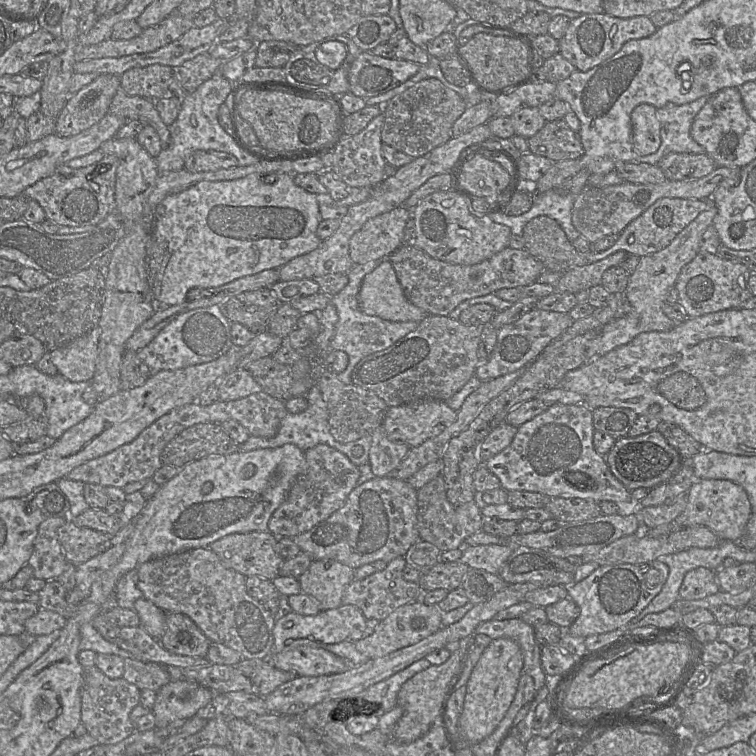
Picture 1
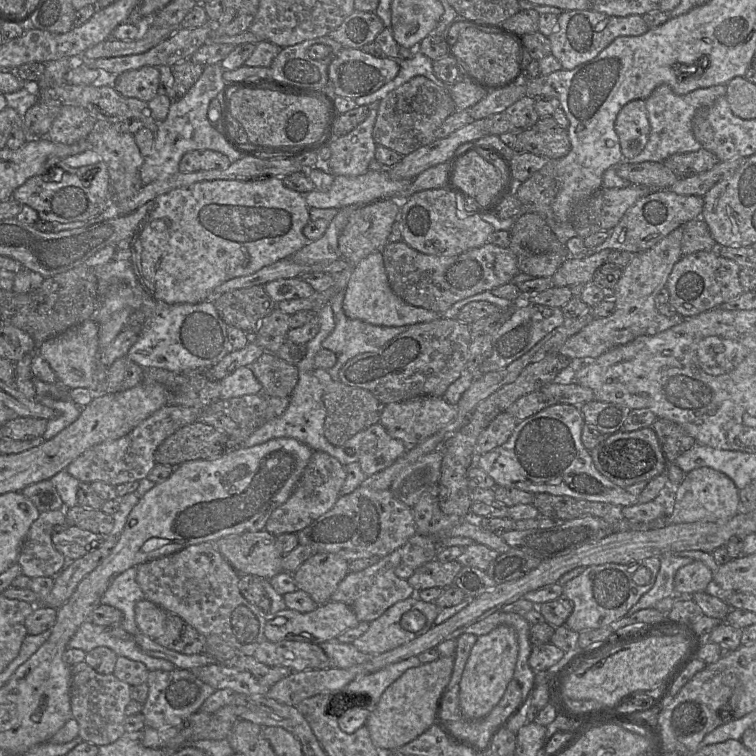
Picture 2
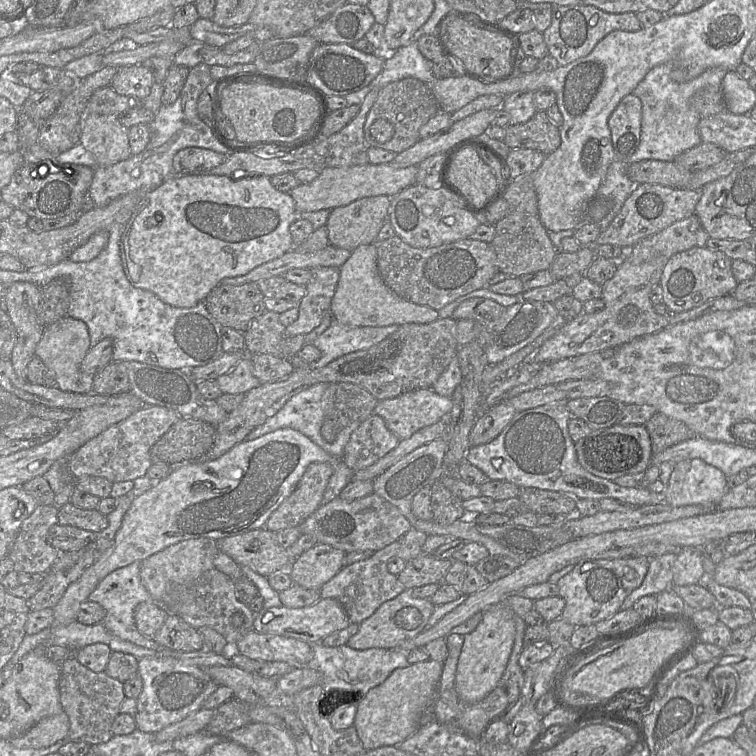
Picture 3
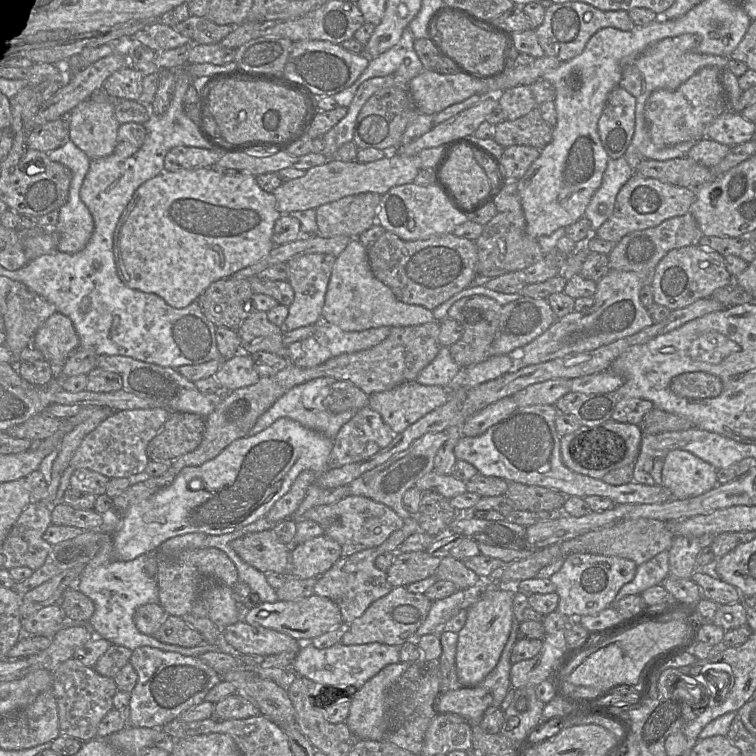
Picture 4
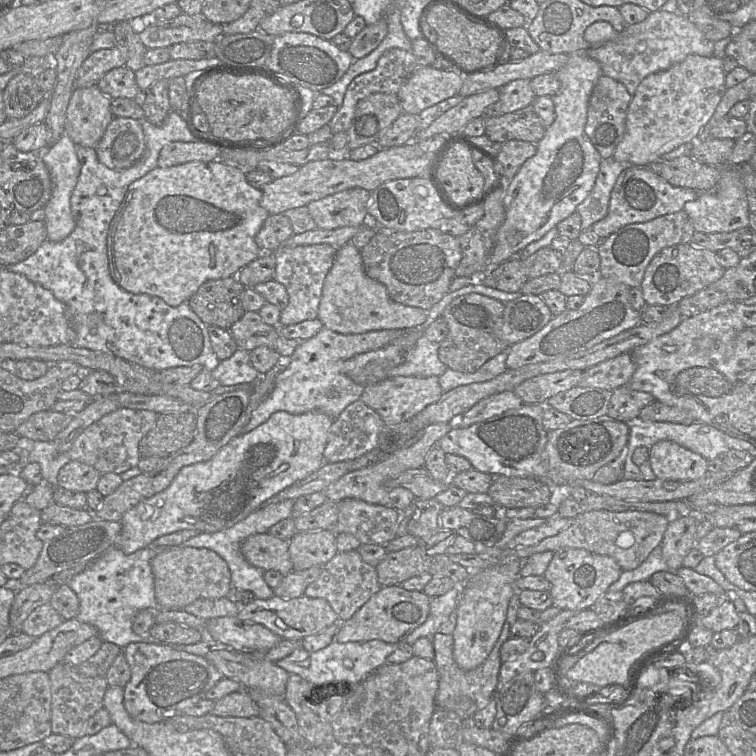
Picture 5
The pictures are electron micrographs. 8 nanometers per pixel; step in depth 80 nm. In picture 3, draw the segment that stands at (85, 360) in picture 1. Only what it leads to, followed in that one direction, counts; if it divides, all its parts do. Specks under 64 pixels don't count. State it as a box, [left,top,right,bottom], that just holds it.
[35,316,93,394]

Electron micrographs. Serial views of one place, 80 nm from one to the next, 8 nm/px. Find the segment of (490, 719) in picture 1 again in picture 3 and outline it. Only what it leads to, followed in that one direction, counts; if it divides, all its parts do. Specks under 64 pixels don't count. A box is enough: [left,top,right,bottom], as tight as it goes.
[455,601,514,702]

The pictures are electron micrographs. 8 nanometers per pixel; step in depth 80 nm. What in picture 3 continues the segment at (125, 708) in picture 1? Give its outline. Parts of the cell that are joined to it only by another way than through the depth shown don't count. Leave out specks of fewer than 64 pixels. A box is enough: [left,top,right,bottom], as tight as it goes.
[58,656,126,745]

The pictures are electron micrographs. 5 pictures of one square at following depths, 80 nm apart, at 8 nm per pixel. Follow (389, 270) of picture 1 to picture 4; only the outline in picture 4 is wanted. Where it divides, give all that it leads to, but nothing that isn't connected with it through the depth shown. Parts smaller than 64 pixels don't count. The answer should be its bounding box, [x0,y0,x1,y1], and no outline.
[322,239,435,331]

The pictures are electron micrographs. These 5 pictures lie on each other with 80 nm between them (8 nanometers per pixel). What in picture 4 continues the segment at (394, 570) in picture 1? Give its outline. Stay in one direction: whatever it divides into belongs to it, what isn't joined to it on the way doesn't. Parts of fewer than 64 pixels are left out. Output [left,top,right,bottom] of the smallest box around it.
[314,520,405,624]

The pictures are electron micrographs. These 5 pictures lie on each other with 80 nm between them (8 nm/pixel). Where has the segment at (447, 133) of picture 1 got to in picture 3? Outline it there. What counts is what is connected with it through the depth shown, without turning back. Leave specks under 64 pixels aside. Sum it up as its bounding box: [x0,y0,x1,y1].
[364,78,440,154]

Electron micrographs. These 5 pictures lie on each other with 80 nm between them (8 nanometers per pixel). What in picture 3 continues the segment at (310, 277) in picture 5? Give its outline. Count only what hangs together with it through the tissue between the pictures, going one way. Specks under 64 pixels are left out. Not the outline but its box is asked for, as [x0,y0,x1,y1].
[285,267,339,336]

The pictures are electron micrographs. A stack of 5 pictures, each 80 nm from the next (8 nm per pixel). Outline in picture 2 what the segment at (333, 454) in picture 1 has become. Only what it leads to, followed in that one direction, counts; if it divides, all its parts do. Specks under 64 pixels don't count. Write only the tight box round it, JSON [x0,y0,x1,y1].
[265,451,345,537]

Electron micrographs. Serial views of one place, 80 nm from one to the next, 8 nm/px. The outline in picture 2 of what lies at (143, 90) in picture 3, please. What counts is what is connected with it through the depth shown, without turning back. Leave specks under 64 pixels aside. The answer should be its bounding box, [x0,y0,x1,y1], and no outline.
[111,66,164,102]

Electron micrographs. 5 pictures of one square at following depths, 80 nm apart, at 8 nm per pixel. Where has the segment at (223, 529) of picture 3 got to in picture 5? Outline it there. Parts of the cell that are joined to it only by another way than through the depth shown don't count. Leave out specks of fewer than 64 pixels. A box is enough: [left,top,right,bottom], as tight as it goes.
[115,411,332,554]

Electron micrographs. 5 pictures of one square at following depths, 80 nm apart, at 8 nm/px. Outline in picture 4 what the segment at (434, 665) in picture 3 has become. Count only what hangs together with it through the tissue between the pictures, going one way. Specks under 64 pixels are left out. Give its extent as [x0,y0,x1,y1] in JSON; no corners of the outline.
[346,663,411,741]

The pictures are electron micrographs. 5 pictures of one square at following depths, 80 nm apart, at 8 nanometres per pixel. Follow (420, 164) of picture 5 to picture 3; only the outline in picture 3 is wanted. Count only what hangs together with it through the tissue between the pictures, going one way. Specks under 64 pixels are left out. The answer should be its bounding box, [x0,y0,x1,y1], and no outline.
[289,164,417,212]

